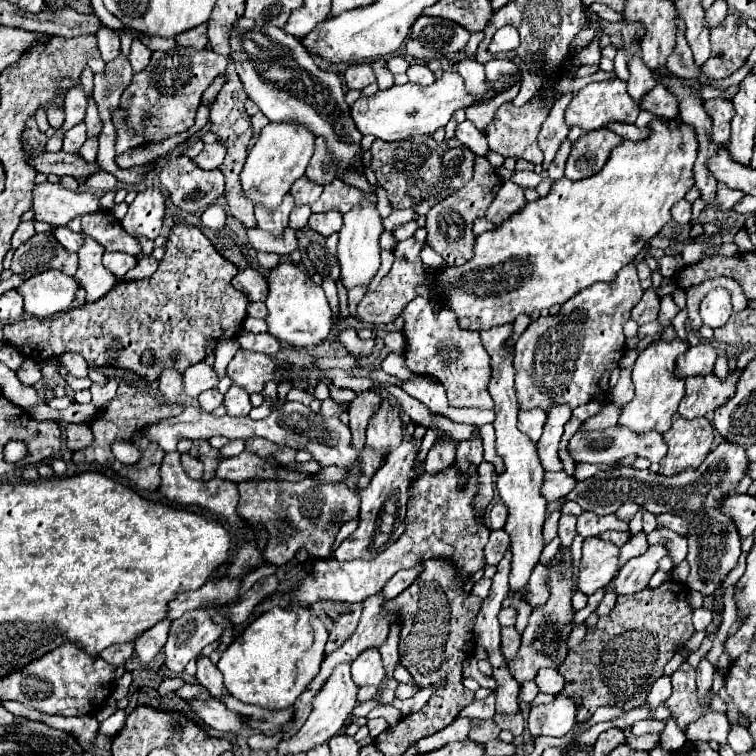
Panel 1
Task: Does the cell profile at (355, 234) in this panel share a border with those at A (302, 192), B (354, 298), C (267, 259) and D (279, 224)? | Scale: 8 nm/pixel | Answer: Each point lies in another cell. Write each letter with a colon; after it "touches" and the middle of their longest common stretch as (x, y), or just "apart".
A: apart
B: touches (357, 285)
C: apart
D: apart

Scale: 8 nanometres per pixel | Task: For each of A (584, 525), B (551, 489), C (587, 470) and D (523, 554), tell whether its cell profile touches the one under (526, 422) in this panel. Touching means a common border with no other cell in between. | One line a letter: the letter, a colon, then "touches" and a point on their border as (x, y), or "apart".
A: apart
B: apart
C: apart
D: touches (521, 430)

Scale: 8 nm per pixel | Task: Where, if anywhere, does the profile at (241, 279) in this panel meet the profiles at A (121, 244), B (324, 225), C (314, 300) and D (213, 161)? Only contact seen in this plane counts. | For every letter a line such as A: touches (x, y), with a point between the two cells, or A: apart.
A: apart
B: apart
C: touches (267, 287)
D: apart

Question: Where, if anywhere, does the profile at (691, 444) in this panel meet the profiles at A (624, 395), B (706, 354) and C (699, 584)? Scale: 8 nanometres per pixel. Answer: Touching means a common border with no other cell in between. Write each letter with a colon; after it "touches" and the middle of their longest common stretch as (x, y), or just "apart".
A: apart
B: apart
C: touches (685, 468)

